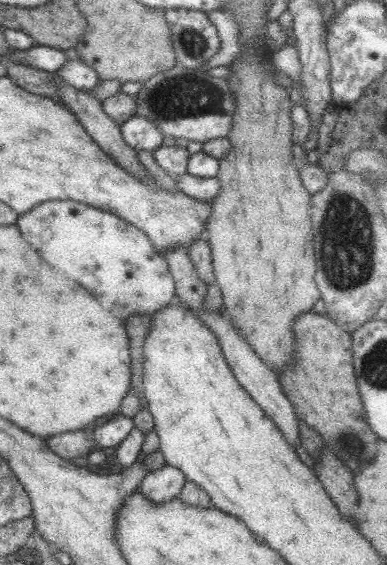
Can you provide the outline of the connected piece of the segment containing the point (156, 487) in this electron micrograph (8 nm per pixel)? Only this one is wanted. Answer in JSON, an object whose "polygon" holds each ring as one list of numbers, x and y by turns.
{"polygon":[[166,464,149,471,142,478,138,489,151,502,161,504,177,497,185,481,185,475,178,468]]}

